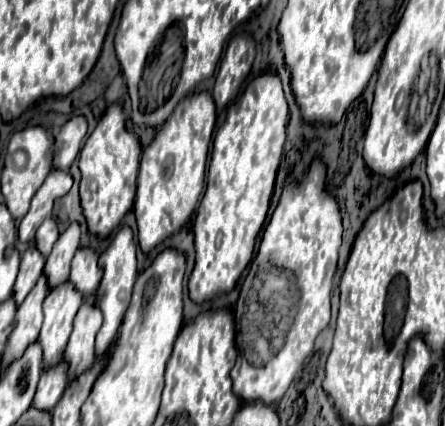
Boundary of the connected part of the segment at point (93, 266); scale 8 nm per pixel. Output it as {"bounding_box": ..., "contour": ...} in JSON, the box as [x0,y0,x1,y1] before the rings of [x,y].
{"bounding_box":[69,248,103,296],"contour":[[[79,248],[75,252],[75,258],[71,264],[71,276],[69,276],[75,288],[83,296],[93,294],[101,282],[101,274],[103,270],[99,268],[99,254],[93,248]]]}

